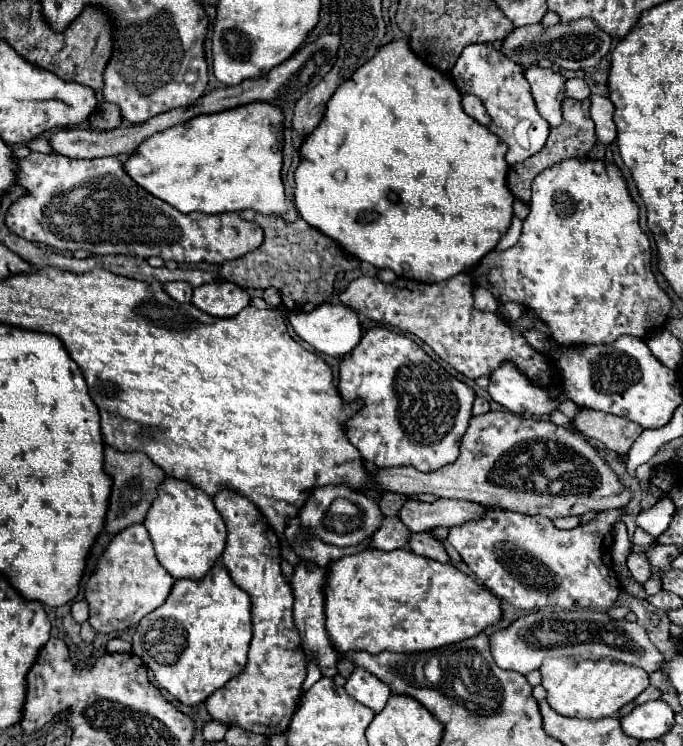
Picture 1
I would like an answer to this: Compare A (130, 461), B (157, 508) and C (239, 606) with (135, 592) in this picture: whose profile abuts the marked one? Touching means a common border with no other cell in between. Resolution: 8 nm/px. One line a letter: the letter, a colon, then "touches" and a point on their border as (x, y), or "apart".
A: touches (129, 526)
B: touches (156, 554)
C: touches (158, 606)

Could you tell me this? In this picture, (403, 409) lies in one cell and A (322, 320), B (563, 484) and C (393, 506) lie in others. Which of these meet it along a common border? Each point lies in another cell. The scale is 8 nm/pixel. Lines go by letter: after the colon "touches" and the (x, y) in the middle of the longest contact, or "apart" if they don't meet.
A: touches (355, 345)
B: touches (442, 466)
C: apart

